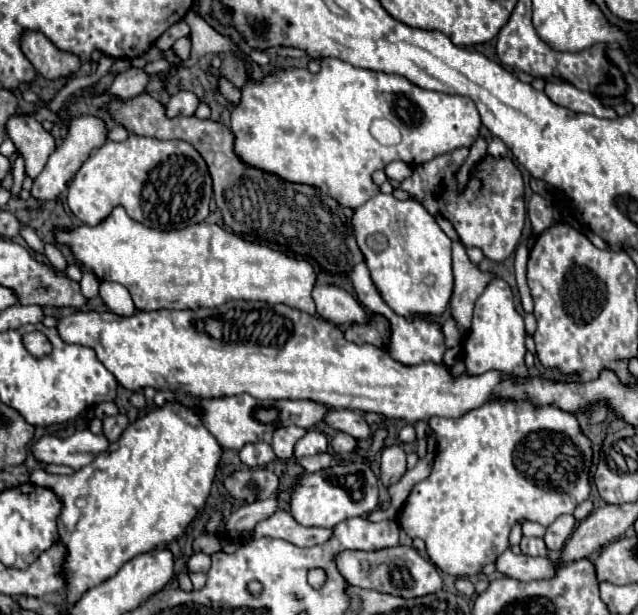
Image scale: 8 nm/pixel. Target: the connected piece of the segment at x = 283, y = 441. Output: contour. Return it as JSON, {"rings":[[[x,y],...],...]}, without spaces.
{"rings":[[[281,427],[275,431],[273,435],[273,451],[277,455],[279,461],[289,461],[295,457],[295,443],[305,435],[307,431],[301,429],[301,427]]]}

